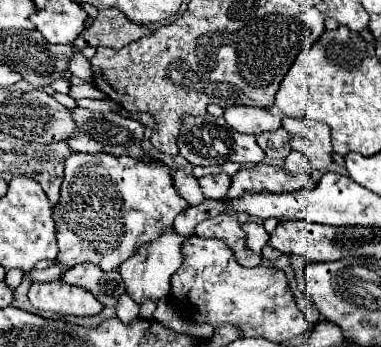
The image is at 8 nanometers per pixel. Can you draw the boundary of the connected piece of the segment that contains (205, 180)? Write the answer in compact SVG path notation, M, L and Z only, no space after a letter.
M217 173L217 175L205 175L205 177L199 177L199 185L201 185L201 191L207 199L227 199L227 191L229 191L229 185L231 185L231 177L227 173Z

